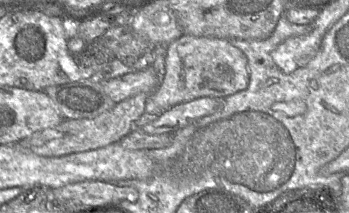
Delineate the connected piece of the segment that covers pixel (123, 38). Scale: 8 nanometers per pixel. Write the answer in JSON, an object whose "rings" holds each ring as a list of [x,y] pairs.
{"rings":[[[113,16],[113,25],[102,36],[95,39],[93,42],[86,43],[86,46],[81,53],[72,54],[72,55],[74,56],[74,59],[76,60],[76,62],[80,67],[97,69],[98,76],[102,66],[106,62],[112,59],[120,60],[121,62],[123,62],[124,64],[132,68],[132,70],[143,70],[151,66],[152,69],[157,73],[158,86],[159,86],[163,80],[164,73],[165,73],[164,61],[166,56],[166,48],[167,48],[166,44],[153,43],[147,37],[138,34],[128,26],[117,25],[114,22],[114,16]]]}

